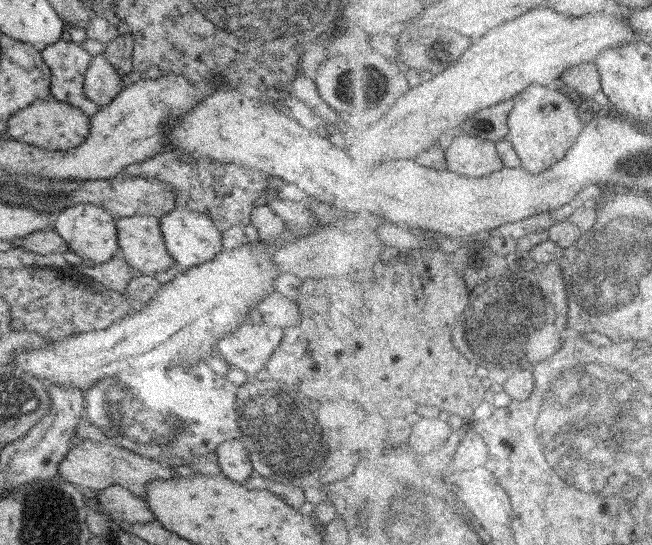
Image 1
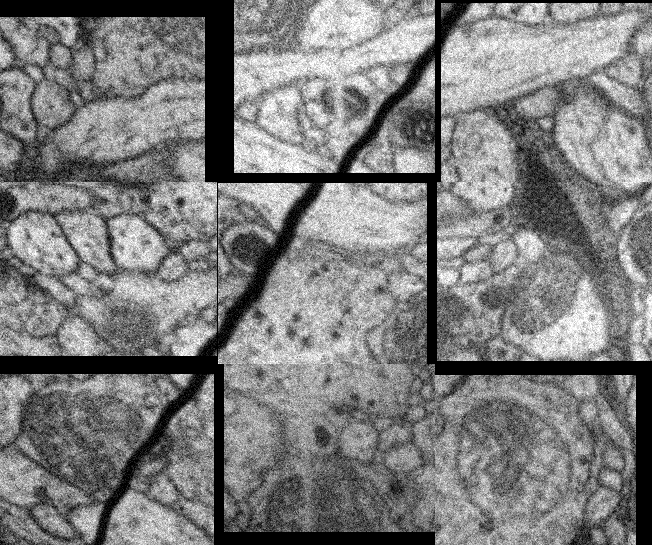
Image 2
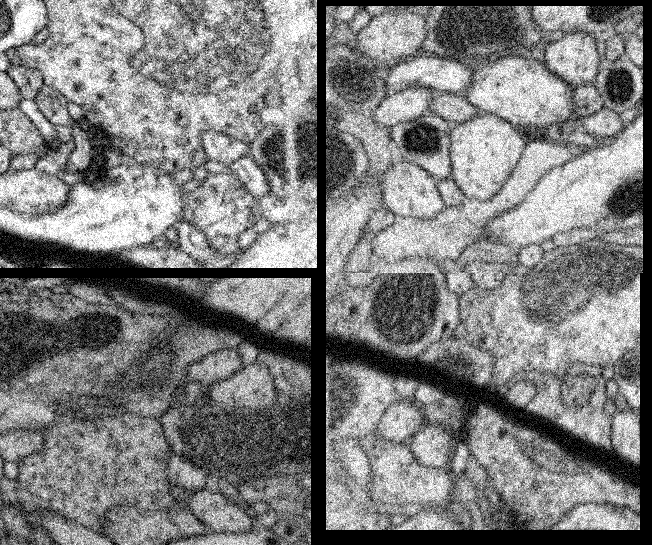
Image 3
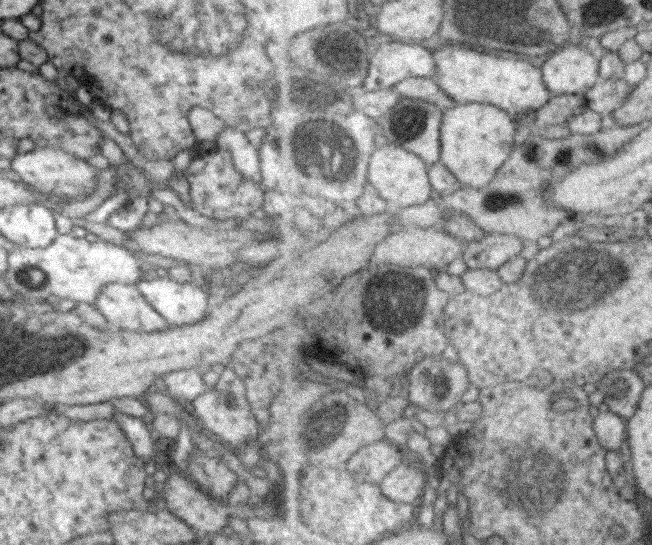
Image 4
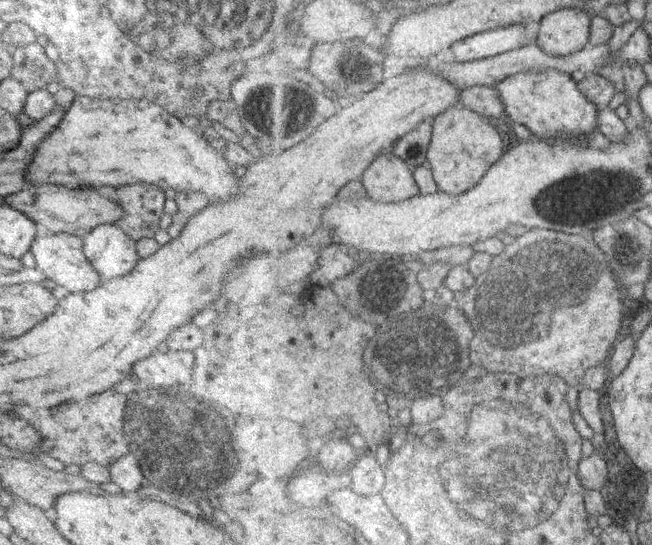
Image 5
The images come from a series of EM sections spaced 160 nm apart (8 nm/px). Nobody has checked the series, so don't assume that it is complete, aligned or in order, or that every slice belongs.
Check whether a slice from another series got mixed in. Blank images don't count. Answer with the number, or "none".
none

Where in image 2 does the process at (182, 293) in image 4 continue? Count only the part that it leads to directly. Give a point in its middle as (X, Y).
(135, 246)

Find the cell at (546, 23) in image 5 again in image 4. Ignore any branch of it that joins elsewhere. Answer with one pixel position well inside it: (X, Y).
(573, 71)

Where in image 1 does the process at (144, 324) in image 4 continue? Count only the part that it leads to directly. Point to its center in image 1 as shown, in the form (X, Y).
(140, 240)

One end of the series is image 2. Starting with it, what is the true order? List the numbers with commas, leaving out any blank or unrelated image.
2, 1, 5, 3, 4

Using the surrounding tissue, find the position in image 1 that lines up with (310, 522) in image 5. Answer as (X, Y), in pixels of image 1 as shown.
(413, 499)

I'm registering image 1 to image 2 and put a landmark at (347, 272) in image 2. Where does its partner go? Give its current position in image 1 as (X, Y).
(427, 258)

